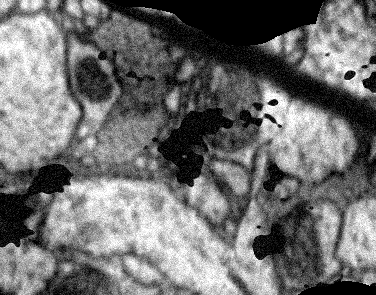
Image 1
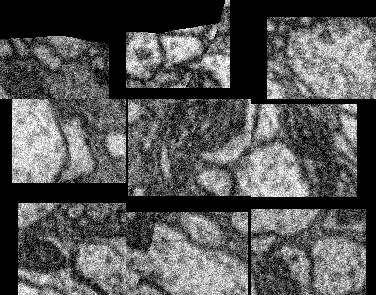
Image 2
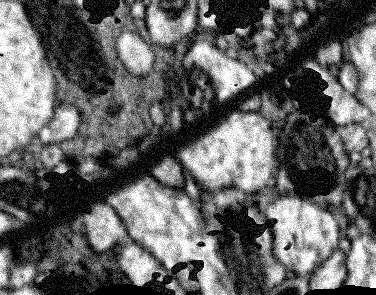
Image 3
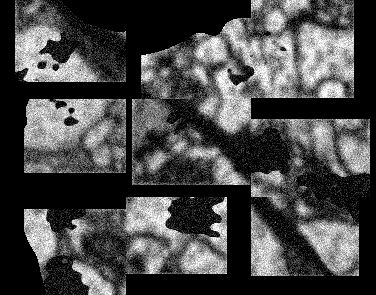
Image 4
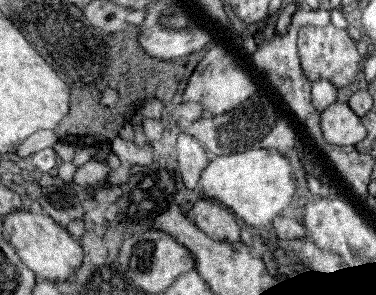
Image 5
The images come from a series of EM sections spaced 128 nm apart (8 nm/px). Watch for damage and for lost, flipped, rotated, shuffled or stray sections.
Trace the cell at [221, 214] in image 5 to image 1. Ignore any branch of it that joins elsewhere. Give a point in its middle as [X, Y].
[207, 195]

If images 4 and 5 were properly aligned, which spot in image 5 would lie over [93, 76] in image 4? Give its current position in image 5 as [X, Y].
[46, 70]

